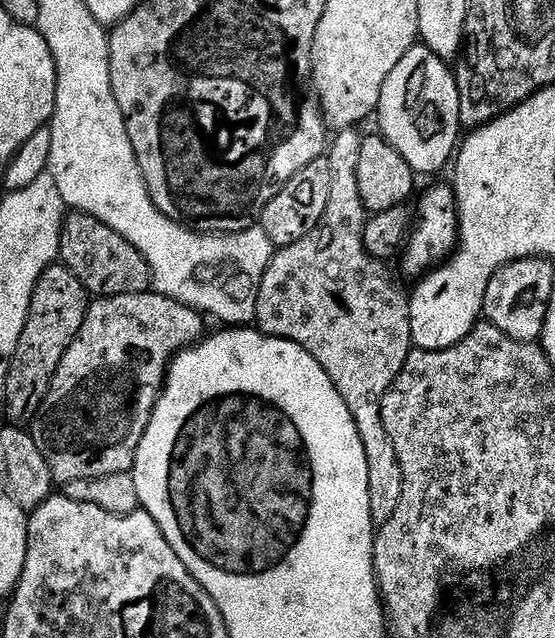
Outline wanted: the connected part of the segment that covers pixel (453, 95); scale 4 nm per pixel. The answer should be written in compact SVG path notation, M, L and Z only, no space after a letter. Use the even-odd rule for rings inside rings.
M417 44L412 47L410 56L403 56L402 61L394 66L396 72L390 72L386 82L383 83L382 92L379 95L379 106L376 111L376 119L378 118L379 133L385 141L406 160L408 166L416 174L422 174L424 171L432 172L435 168L440 168L444 164L444 160L451 161L454 153L457 151L458 145L462 140L462 127L459 120L459 92L458 82L456 81L456 73L440 56L434 56L431 50L423 44ZM418 66L422 67L422 82L418 85L412 78L412 74L416 72ZM396 84L408 84L412 91L418 88L415 93L416 105L411 108L411 99L403 98L396 88Z

